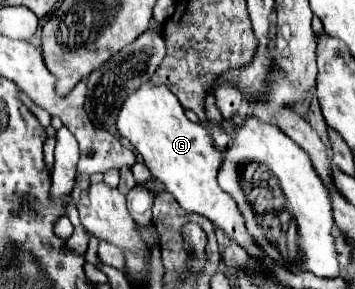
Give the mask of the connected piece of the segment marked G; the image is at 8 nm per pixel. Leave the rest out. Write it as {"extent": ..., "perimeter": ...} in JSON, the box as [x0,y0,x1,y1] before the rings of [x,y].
{"extent":[116,82,264,260],"perimeter":[[[144,82],[136,94],[124,100],[116,120],[116,128],[118,134],[124,136],[142,156],[142,160],[148,162],[150,172],[164,184],[166,192],[170,192],[186,212],[208,218],[214,228],[220,228],[224,232],[226,238],[240,244],[252,260],[262,260],[264,252],[246,230],[236,202],[216,182],[224,152],[214,146],[212,136],[206,128],[202,128],[202,124],[194,124],[186,118],[178,98],[166,86]]]}

